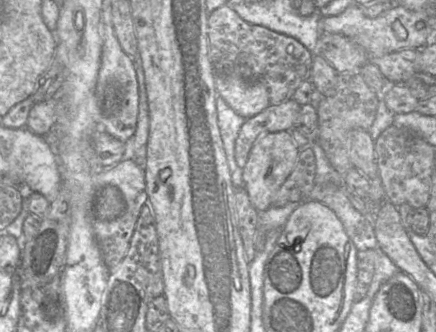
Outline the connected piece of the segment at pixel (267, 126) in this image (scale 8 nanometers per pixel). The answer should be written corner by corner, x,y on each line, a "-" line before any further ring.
292,98
278,105
269,105
262,112
246,119
235,142
235,160
238,167
243,170
259,137
266,133
291,131
301,107

